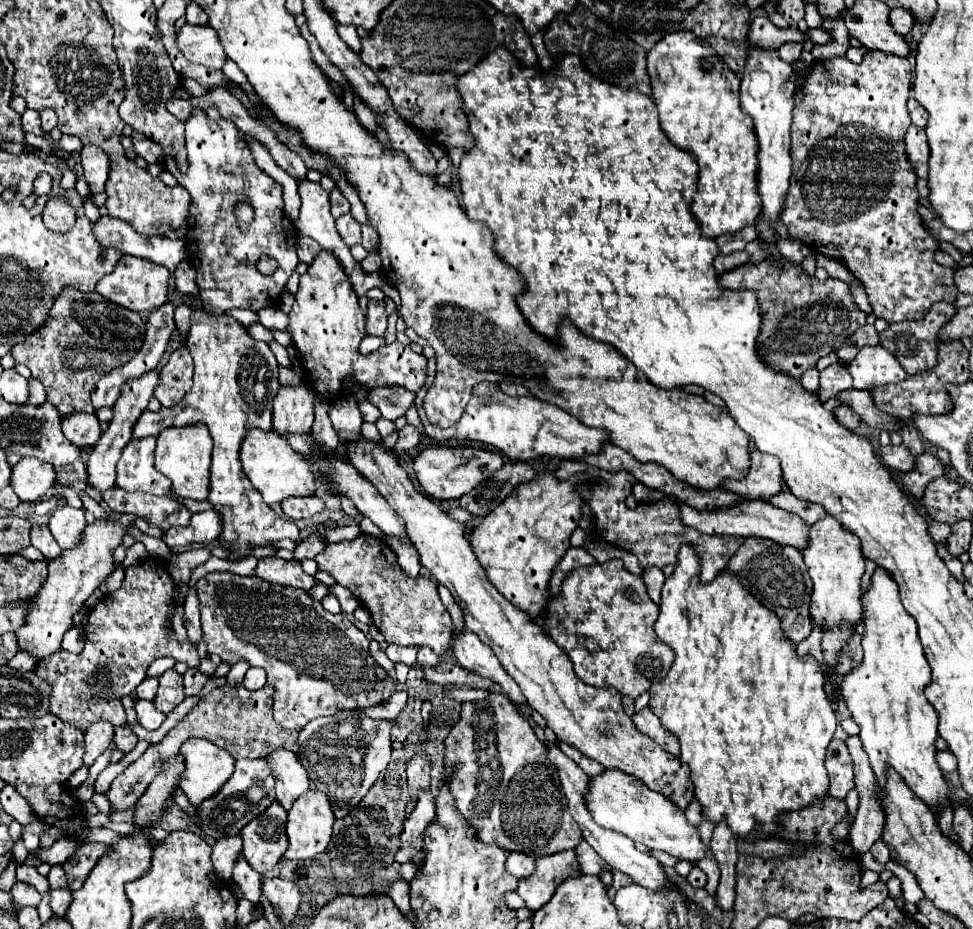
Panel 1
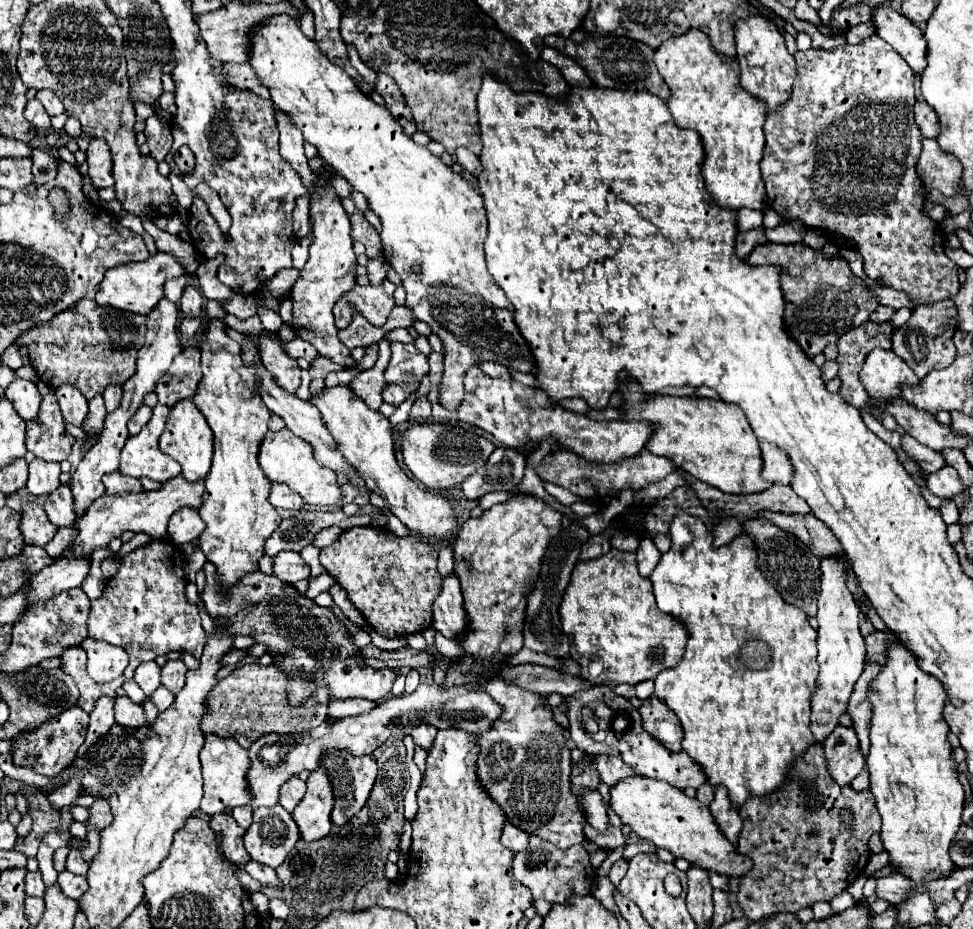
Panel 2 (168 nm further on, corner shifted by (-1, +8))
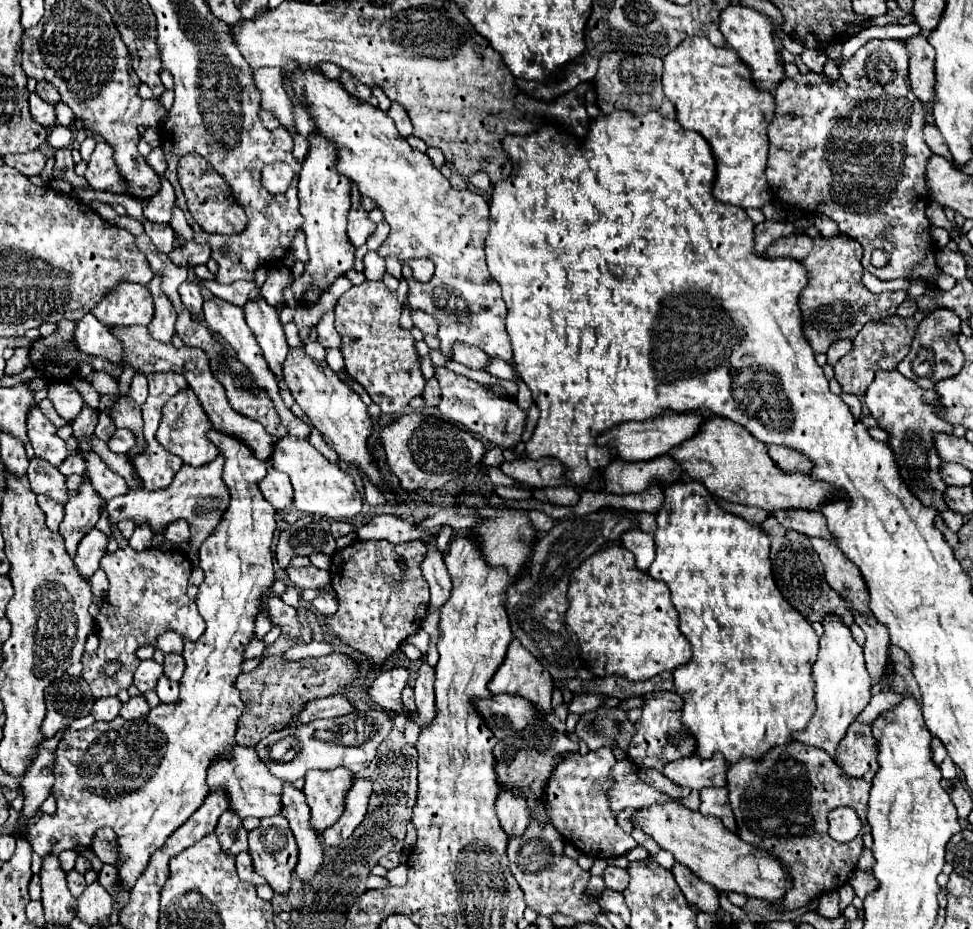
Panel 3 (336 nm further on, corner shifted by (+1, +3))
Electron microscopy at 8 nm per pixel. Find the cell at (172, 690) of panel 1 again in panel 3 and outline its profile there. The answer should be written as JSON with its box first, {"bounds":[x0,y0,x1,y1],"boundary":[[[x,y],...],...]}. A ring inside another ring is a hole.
{"bounds":[164,653,184,681],"boundary":[[[166,653],[164,659],[164,673],[170,681],[180,681],[182,673],[184,673],[184,659],[178,653]]]}

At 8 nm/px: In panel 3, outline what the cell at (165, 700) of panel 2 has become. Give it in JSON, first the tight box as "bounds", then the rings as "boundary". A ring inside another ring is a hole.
{"bounds":[156,677,178,703],"boundary":[[[160,677],[156,685],[156,693],[162,703],[176,703],[178,701],[178,683],[170,683],[170,679]]]}

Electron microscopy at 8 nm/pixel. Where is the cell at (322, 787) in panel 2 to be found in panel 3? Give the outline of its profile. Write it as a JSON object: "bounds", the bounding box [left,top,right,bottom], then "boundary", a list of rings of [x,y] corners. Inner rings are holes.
{"bounds":[304,769,352,833],"boundary":[[[346,769],[310,771],[304,777],[304,795],[310,807],[310,825],[316,833],[332,827],[344,809],[344,795],[350,789],[352,773]]]}

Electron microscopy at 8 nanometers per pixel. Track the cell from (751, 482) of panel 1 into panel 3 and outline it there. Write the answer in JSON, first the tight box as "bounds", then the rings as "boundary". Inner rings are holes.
{"bounds":[768,445,812,473],"boundary":[[[770,445],[768,455],[776,463],[776,467],[786,473],[810,473],[812,469],[812,463],[808,461],[808,457],[802,457],[802,453],[796,453],[786,447]]]}

